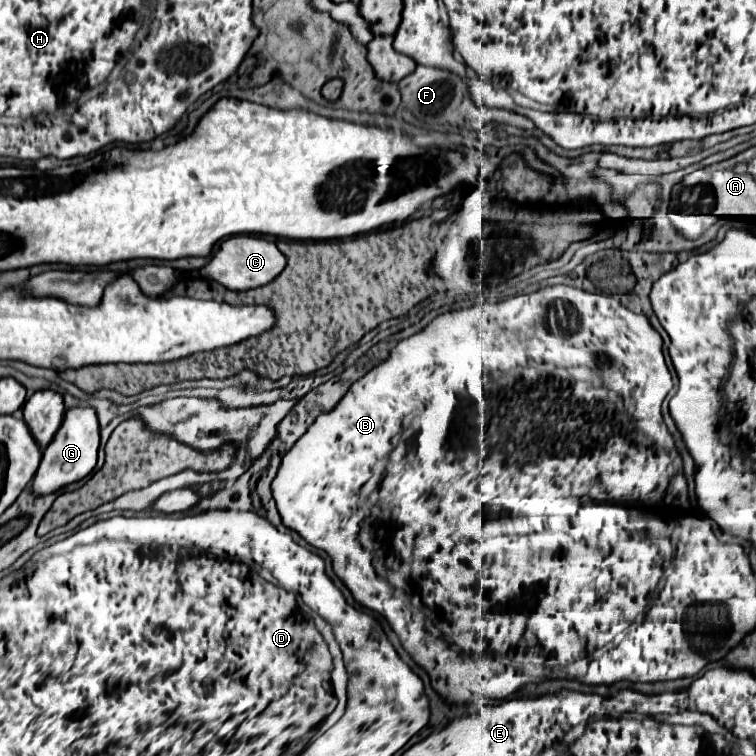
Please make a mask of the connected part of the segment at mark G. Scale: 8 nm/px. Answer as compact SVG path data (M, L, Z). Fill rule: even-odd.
M89 406L69 408L65 412L65 420L63 420L61 428L57 430L53 442L43 452L43 460L41 460L35 480L33 480L33 492L51 494L75 480L85 478L97 464L97 450L101 444L99 432L101 432L101 426L99 426L95 408L89 408Z

